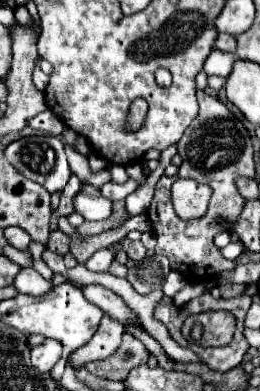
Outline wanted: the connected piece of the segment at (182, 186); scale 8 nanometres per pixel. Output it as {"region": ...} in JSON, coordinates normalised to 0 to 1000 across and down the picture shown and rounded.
{"region":[[[688,458],[658,478],[658,514],[665,535],[696,560],[758,560],[796,545],[792,496],[815,496],[812,481],[792,471]]]}

